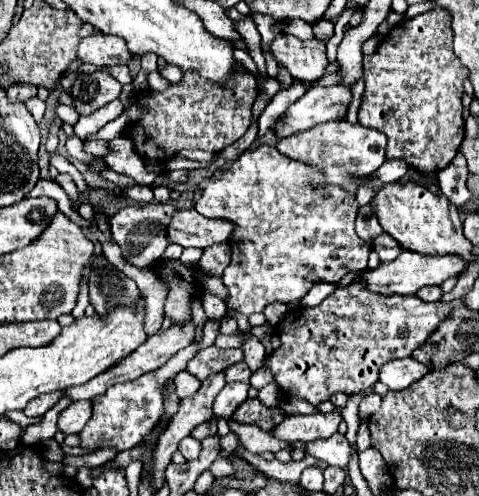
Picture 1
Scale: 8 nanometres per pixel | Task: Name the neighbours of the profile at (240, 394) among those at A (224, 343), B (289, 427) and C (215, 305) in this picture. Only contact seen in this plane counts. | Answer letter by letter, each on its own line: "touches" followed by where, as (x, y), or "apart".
A: apart
B: apart
C: apart

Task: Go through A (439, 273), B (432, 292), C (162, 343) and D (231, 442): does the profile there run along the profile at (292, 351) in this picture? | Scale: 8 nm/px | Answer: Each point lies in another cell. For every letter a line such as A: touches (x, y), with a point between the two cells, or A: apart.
A: touches (383, 293)
B: touches (425, 300)
C: apart
D: apart

